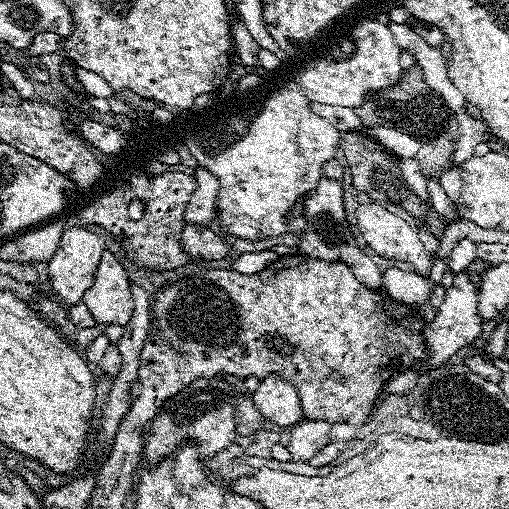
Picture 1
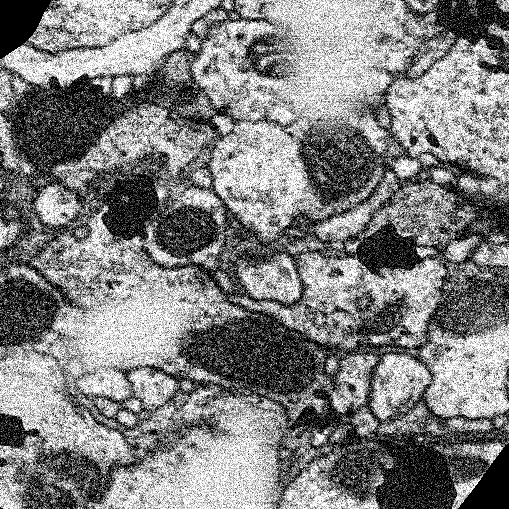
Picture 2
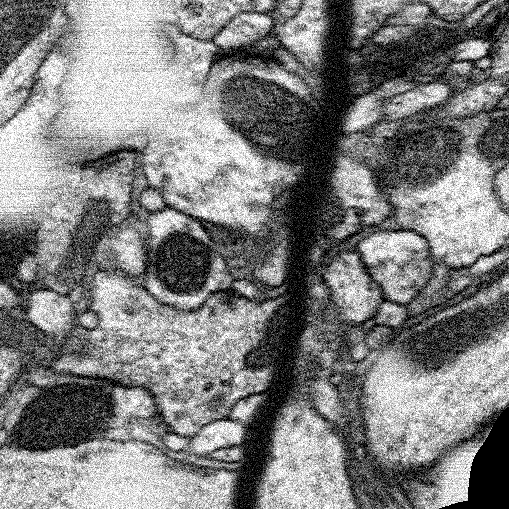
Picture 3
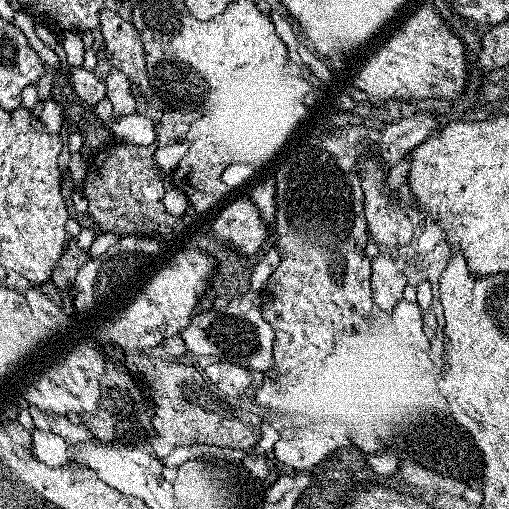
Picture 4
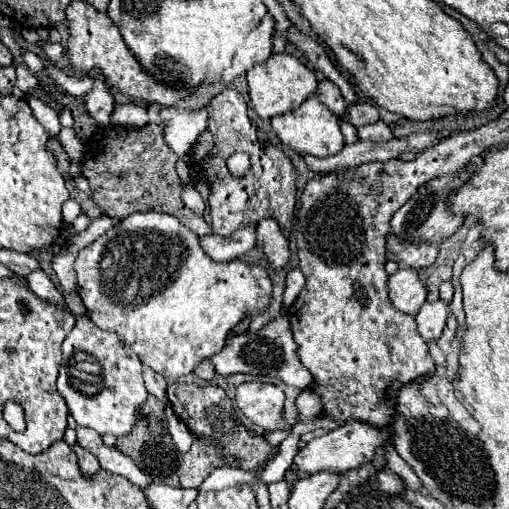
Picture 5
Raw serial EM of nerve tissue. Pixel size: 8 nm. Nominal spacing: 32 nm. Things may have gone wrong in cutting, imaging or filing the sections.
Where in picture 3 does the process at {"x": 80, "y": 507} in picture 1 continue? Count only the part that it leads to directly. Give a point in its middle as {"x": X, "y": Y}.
{"x": 433, "y": 506}

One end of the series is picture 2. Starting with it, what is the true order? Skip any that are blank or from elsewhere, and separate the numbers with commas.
2, 3, 4, 5, 1

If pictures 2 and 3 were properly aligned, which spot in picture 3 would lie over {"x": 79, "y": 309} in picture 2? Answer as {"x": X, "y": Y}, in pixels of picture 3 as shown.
{"x": 139, "y": 388}

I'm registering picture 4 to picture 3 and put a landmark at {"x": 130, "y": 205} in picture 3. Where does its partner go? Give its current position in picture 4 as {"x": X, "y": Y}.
{"x": 185, "y": 366}

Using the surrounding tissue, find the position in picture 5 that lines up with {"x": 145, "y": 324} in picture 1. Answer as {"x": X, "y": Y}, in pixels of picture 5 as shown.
{"x": 343, "y": 171}

